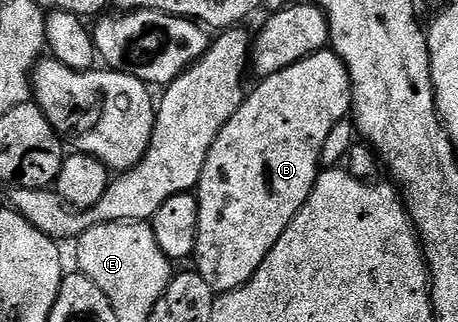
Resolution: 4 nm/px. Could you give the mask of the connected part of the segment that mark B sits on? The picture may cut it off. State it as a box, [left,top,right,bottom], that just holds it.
[192,48,352,295]

